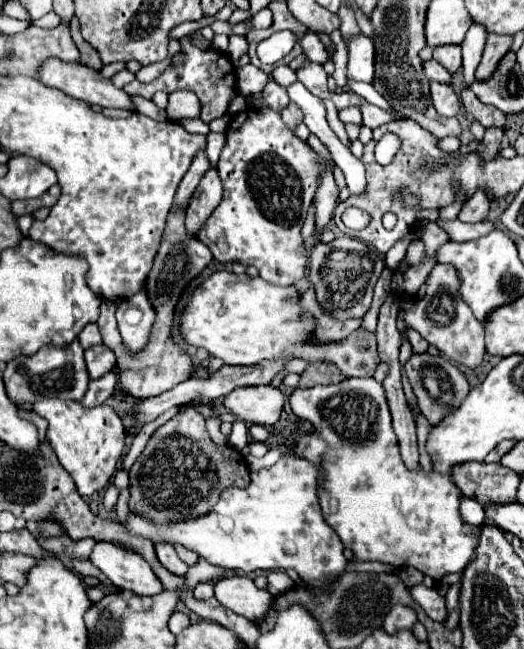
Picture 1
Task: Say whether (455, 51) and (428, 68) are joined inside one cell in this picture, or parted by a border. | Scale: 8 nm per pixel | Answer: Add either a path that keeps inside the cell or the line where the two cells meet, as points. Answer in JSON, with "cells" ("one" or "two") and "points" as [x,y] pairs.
{"cells":"two","points":[[432,57],[435,60],[437,60],[439,64],[442,64],[446,68],[446,71],[450,72],[450,75],[453,75]]}

